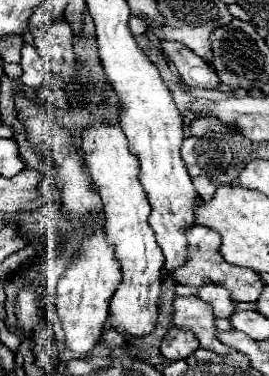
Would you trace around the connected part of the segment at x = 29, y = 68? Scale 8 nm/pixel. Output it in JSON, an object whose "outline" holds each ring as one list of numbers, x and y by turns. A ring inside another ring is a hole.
{"outline":[[26,41,22,47,20,65,24,69,24,75,20,77,20,81,24,81,26,87,30,87,30,89,36,89,36,91,42,89,42,85,46,83,46,77,48,77,48,69,44,67,44,57,40,55,40,51]]}

